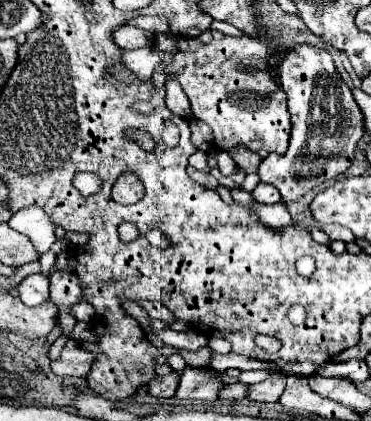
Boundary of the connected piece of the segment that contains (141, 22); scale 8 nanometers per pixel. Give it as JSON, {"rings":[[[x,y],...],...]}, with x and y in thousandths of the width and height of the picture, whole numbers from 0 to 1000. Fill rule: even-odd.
{"rings":[[[364,38],[353,48],[342,48],[337,57],[353,57],[353,62],[369,62],[380,71],[396,71],[418,86],[439,86],[439,81],[456,81],[456,52],[450,43],[439,38]]]}

